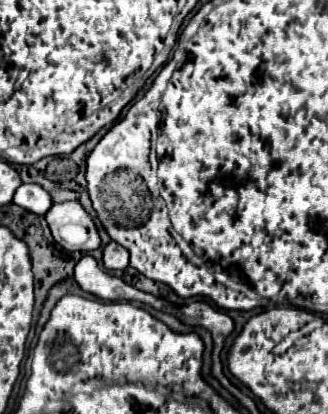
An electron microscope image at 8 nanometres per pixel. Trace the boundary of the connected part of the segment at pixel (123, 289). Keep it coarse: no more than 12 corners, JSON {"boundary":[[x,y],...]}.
{"boundary":[[91,256],[75,266],[75,282],[109,302],[145,302],[145,294],[101,270]]}

